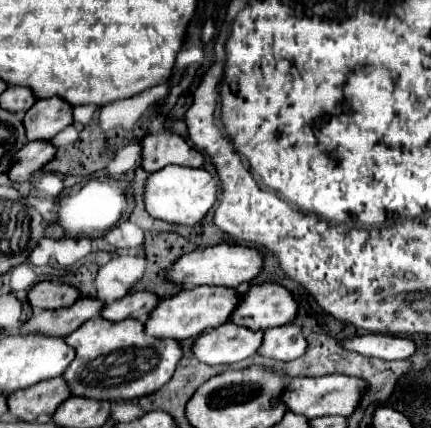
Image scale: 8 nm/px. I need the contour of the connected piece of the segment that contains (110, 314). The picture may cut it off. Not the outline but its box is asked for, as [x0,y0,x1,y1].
[101,291,159,321]

